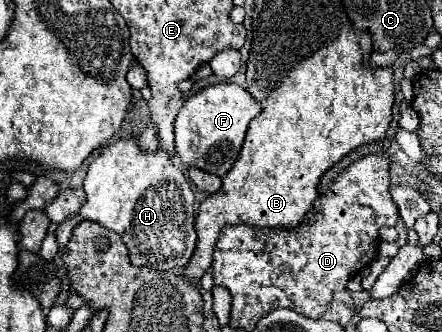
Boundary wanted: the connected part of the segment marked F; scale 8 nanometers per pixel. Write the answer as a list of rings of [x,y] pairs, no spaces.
[[[215,84],[183,102],[175,118],[175,150],[183,164],[223,178],[239,158],[249,122],[261,114],[261,104],[237,84]]]

